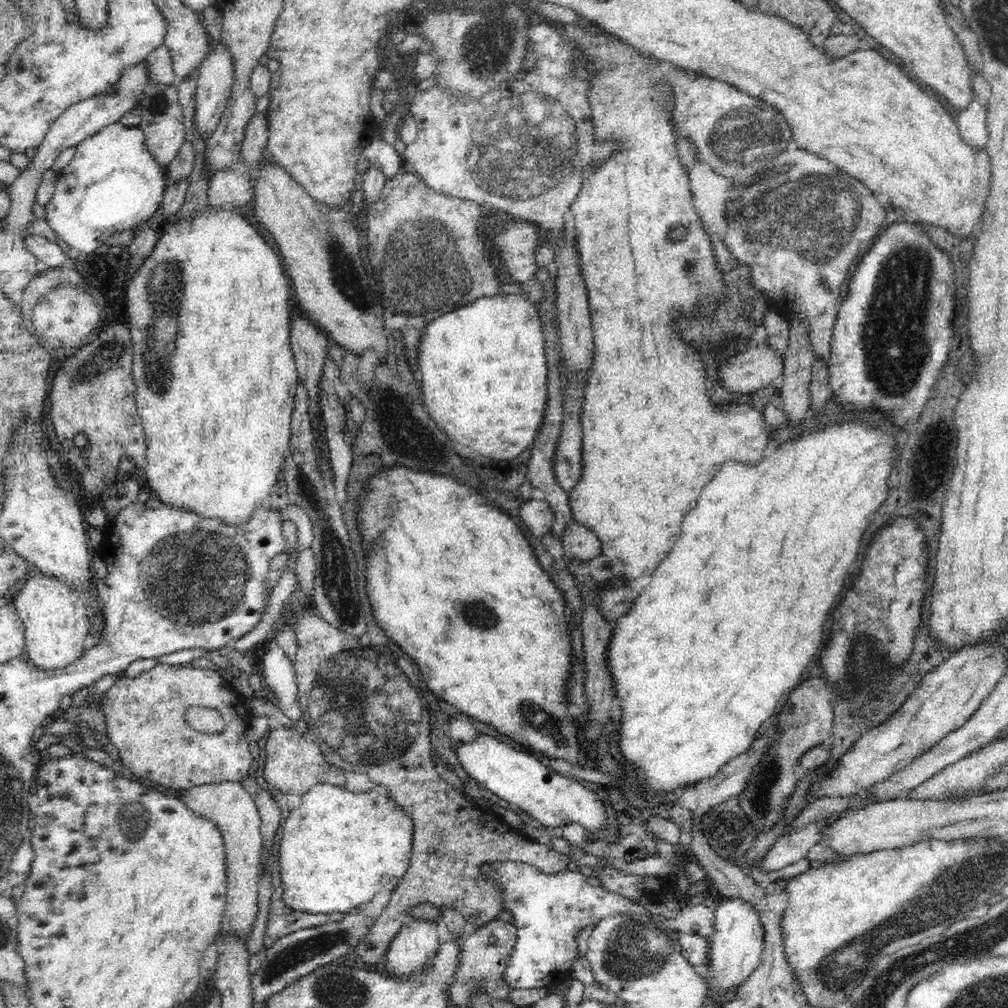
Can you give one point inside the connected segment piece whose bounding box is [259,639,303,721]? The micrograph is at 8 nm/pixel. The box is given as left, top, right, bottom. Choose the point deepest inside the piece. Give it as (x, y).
(280, 680)

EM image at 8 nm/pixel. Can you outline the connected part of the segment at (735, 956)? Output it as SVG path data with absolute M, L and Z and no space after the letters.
M723 898L717 903L714 910L714 932L705 939L709 942L709 959L705 966L700 966L705 980L709 983L709 990L712 990L709 998L710 1003L725 1002L730 999L738 986L758 968L761 954L764 948L765 929L761 923L760 911L753 906L752 900L744 898Z

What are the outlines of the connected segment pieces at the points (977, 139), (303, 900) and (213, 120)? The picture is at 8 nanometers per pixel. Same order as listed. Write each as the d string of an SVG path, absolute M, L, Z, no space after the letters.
M974 93L969 107L956 118L960 137L971 150L987 150L987 114L987 104L982 104L980 96Z
M330 783L310 787L297 809L290 811L280 842L280 878L283 899L290 908L310 914L349 913L378 892L393 892L406 874L412 854L413 820L385 791L353 793Z
M218 44L198 67L198 82L196 82L195 111L194 111L194 131L200 133L202 141L208 141L211 133L216 130L220 123L220 118L224 114L227 100L230 98L233 85L234 67L233 54L230 54L229 47L225 44Z

